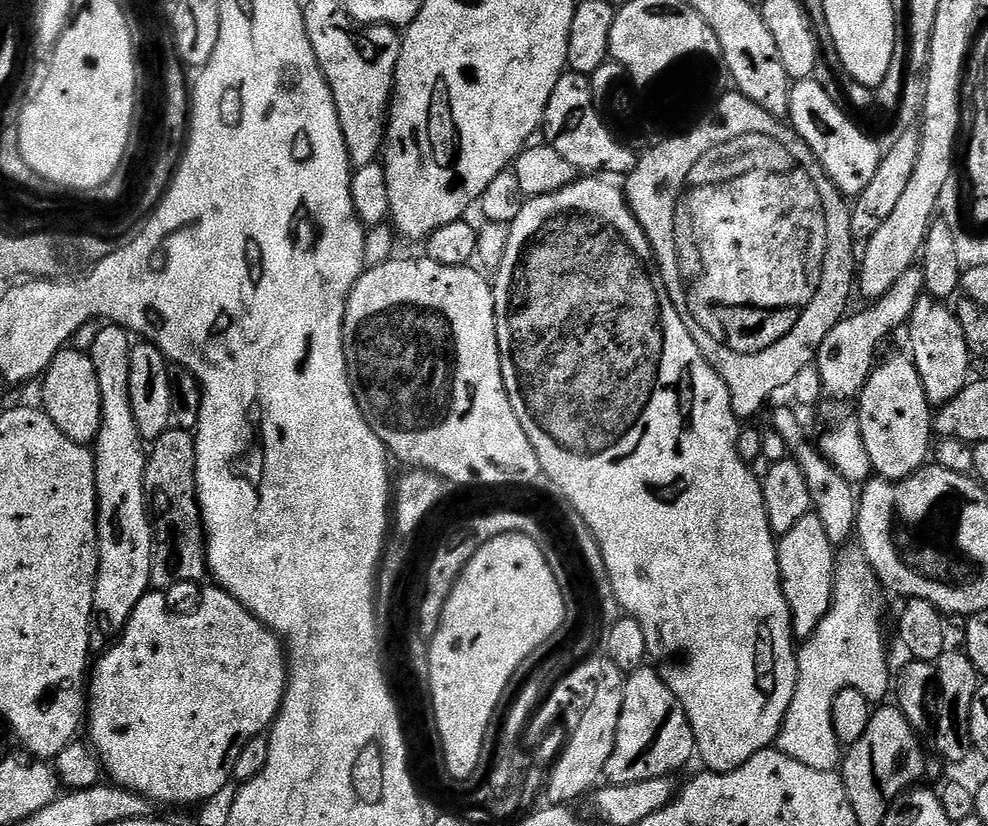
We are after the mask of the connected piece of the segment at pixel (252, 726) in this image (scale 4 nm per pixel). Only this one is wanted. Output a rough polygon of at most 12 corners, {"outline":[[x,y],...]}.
{"outline":[[219,586],[149,590],[86,688],[107,779],[212,800],[288,689]]}

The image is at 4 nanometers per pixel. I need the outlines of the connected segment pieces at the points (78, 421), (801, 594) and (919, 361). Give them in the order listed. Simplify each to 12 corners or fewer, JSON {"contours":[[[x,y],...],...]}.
{"contours":[[[65,347],[42,377],[43,411],[75,444],[102,426],[98,374]],[[809,514],[779,537],[778,570],[803,642],[832,605],[837,549]],[[918,298],[906,333],[933,407],[969,383],[971,352],[955,311]]]}

